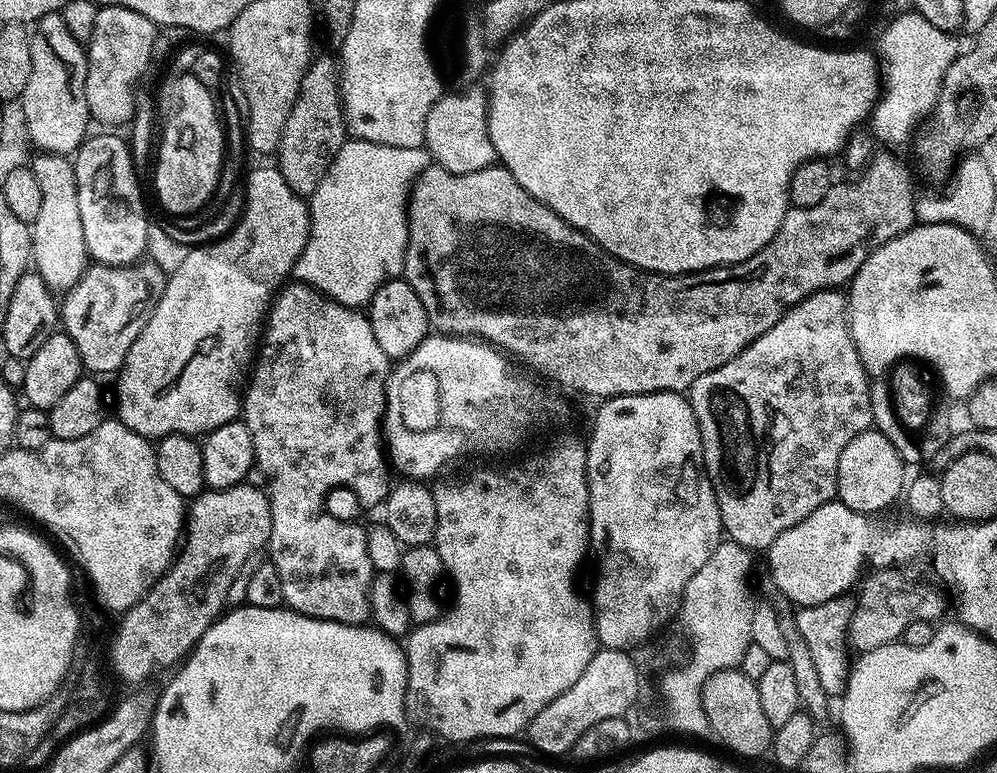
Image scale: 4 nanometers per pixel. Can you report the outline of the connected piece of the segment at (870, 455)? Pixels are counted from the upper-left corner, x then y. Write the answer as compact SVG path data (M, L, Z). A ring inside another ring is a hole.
M869 430L859 432L842 450L842 458L838 460L838 482L836 483L836 499L850 506L850 510L865 514L880 514L883 508L901 499L906 487L906 465L903 458L890 446L890 438L880 432Z

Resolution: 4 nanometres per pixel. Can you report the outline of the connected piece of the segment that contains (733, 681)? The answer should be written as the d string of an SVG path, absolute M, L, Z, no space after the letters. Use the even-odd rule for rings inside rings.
M739 667L718 670L700 692L704 713L708 719L711 735L716 735L726 747L740 756L760 756L772 746L774 729L766 722L766 714L762 711L762 702L758 699L758 686L755 680L746 678Z

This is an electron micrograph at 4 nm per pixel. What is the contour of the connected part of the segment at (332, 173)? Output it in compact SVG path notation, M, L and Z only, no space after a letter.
M367 138L345 139L342 150L338 150L338 154L326 170L322 182L318 182L318 186L312 191L310 197L312 221L310 222L310 230L308 231L308 241L302 250L302 254L297 258L296 264L292 267L292 276L299 283L309 284L310 287L316 289L322 295L327 296L329 300L344 304L347 308L360 310L371 304L374 294L386 281L395 280L403 273L404 255L406 254L406 246L408 245L408 193L412 190L412 181L420 175L422 170L426 170L429 166L430 157L428 155L428 149L425 147L407 148L406 146L386 146L378 142L370 142Z

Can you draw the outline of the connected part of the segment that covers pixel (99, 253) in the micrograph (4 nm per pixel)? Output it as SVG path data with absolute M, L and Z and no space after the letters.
M104 130L101 136L89 135L76 149L72 165L76 179L76 201L78 218L82 218L82 234L86 238L89 257L97 264L122 266L135 264L145 259L144 251L148 248L148 212L144 209L144 196L140 193L141 181L132 164L130 144L120 136L111 136L111 131Z

